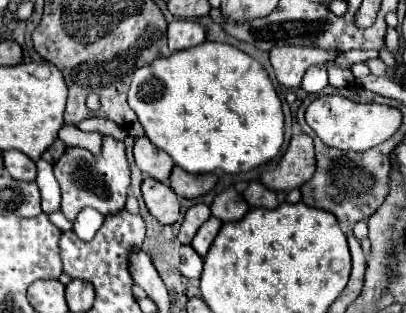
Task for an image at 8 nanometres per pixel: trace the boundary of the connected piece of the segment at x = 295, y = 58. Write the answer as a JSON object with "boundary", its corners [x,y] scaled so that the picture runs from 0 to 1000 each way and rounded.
{"boundary":[[[700,144],[700,150],[675,150],[665,163],[665,208],[670,208],[675,233],[680,233],[680,252],[700,278],[734,284],[759,214],[803,201],[813,188],[828,188],[833,169],[837,163],[793,157],[793,150]]]}

